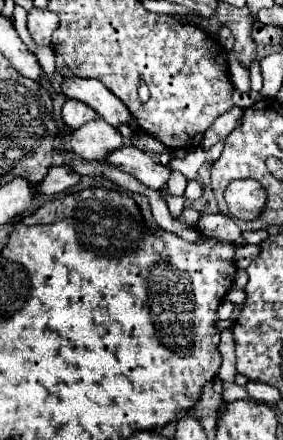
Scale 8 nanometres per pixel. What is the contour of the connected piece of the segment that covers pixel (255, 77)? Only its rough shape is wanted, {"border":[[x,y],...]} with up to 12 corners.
{"border":[[260,61],[251,63],[250,82],[251,91],[260,92],[263,79]]}

